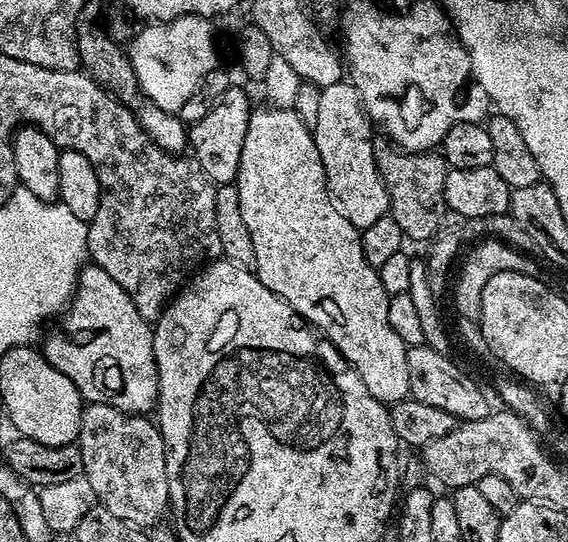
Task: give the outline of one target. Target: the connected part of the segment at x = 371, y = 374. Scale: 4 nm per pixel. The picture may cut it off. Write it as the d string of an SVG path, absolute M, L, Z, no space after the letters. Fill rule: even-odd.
M267 105L253 110L246 129L246 141L242 141L242 157L238 161L234 185L238 189L242 221L246 221L250 241L254 241L256 278L270 289L270 293L285 299L305 324L315 328L336 348L379 403L391 405L409 398L410 372L406 369L409 347L398 333L394 333L386 318L388 295L382 289L379 270L369 265L362 253L360 231L334 209L313 132L295 111L280 111Z

